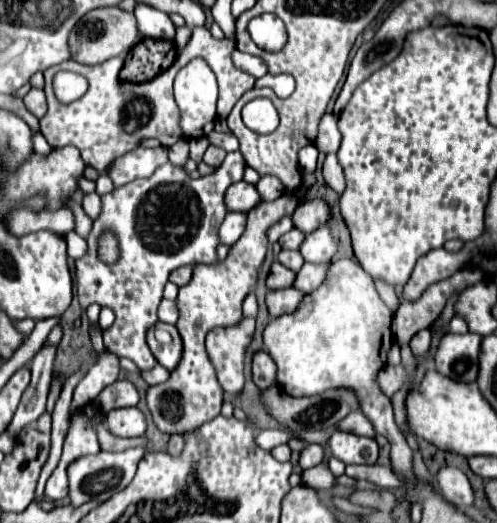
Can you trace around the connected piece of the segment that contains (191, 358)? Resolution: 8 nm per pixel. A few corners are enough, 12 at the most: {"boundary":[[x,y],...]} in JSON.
{"boundary":[[305,183],[247,215],[219,265],[179,287],[183,359],[147,405],[163,433],[221,413],[205,337],[243,319],[267,229],[293,215]]}

